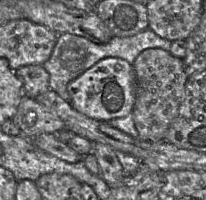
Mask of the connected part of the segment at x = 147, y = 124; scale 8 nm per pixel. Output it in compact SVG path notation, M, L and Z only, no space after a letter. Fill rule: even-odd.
M162 48L143 50L132 64L136 81L135 102L132 110L138 138L156 142L165 140L166 133L176 118L179 106L185 94L188 76L183 60Z

